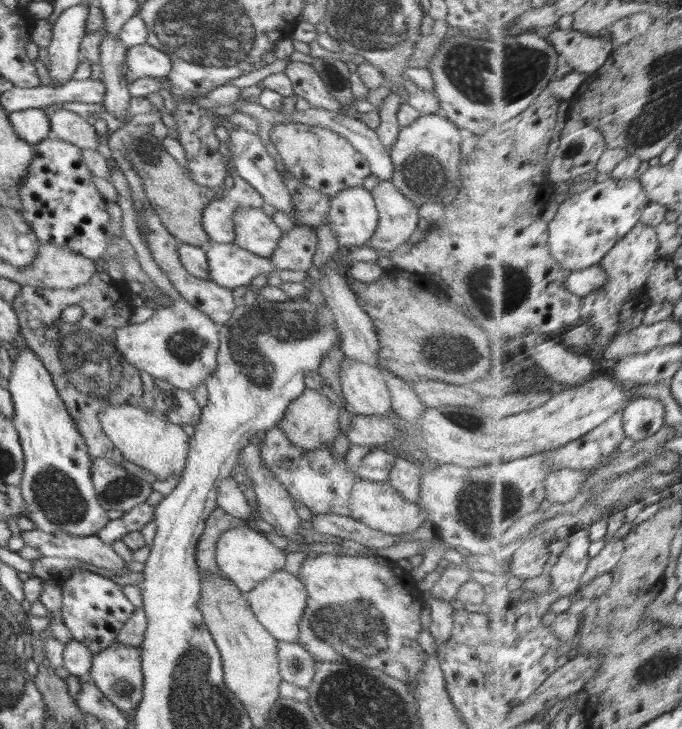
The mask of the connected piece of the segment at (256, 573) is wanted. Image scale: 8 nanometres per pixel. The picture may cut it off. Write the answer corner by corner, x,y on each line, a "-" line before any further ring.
249,522
232,527
218,538
215,545
216,564
226,577
234,581
243,594
256,588
260,581
272,576
276,569
284,568
287,551
278,549
262,532

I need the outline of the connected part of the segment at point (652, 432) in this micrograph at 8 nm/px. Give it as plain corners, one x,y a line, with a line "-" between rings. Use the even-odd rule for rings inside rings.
637,397
623,414
625,415
626,435
635,442
655,437
666,426
665,405
656,398

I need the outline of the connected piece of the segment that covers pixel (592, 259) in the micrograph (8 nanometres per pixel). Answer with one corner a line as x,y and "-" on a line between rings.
610,177
602,183
581,193
568,197
560,205
550,225
550,248
566,270
589,269
602,264
609,252
623,238
629,236
641,223
644,212
650,204
650,195
640,178
616,179

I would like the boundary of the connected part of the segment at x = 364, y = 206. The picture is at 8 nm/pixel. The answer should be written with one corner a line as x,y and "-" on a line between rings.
363,186
345,188
331,197
327,216
341,249
362,247
378,229
377,207

